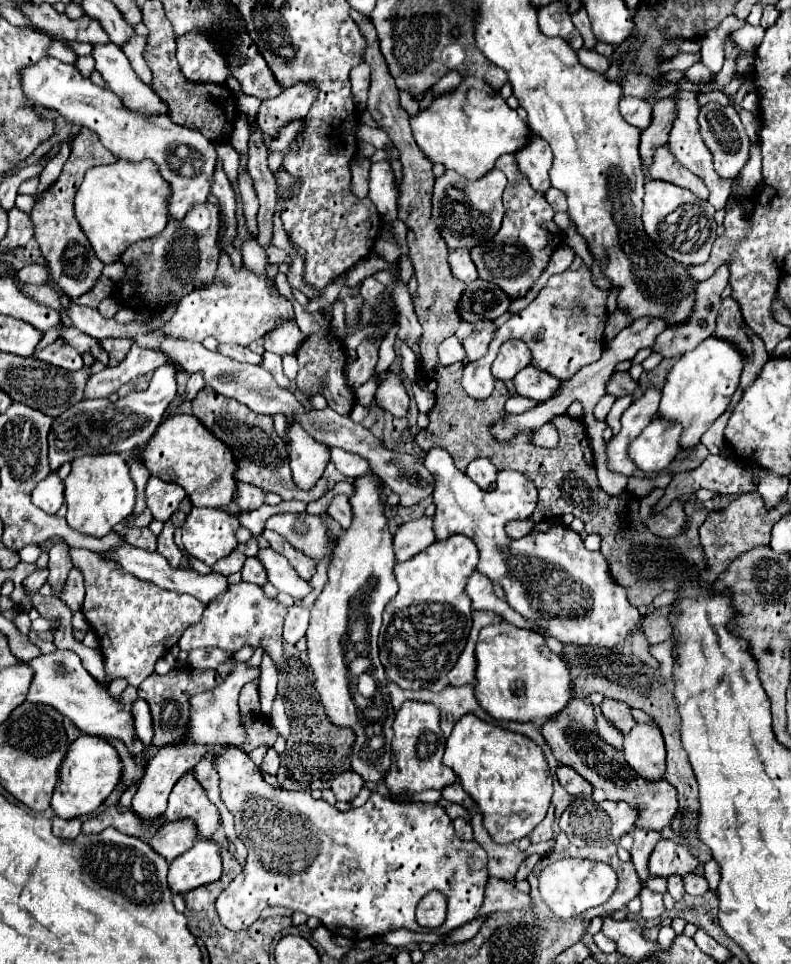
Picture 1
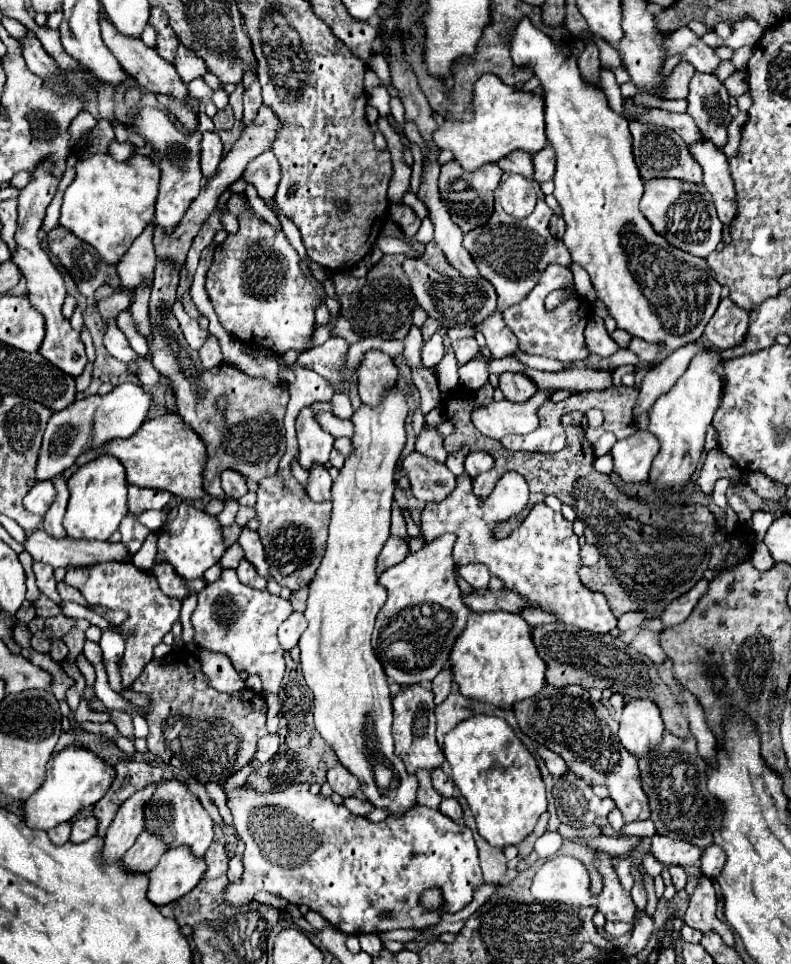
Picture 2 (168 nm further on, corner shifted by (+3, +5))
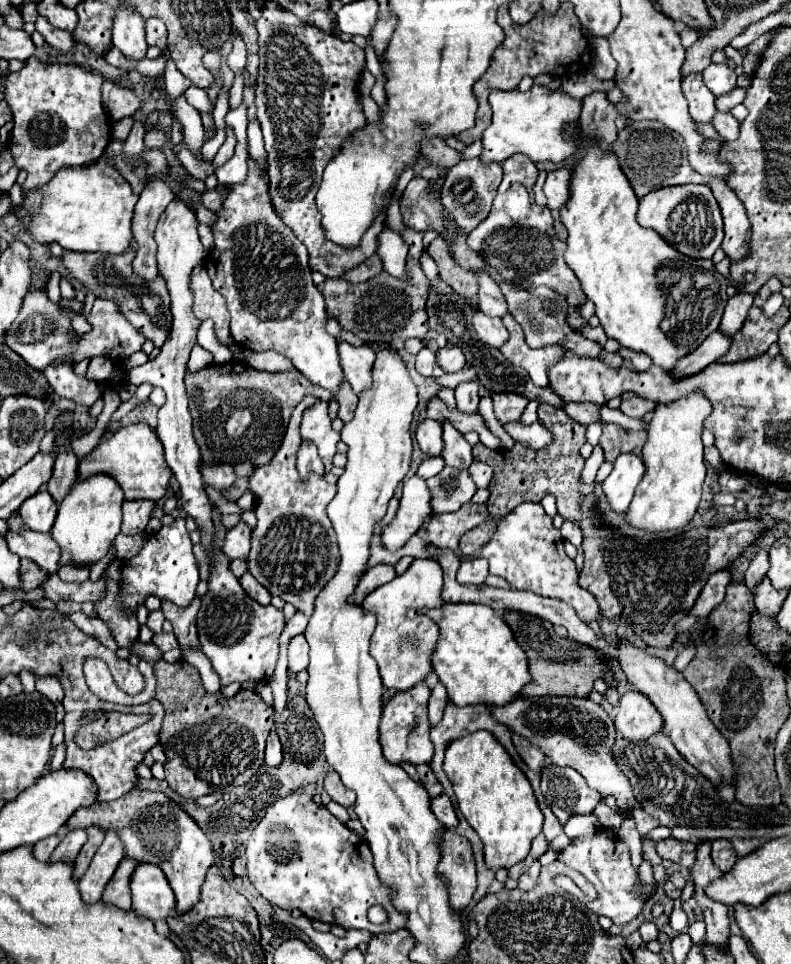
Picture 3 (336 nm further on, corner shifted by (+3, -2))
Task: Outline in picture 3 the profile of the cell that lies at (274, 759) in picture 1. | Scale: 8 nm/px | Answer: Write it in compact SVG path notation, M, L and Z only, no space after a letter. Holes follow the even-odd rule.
M272 731L268 741L266 741L266 751L264 751L264 765L268 767L276 767L282 763L282 747L280 747L280 739L278 735Z

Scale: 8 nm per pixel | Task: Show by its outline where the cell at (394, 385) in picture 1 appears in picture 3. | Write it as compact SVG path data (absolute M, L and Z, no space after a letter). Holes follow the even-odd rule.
M346 341L338 343L338 353L344 375L350 381L354 393L366 391L372 383L372 363L376 361L376 353L366 345L354 347Z

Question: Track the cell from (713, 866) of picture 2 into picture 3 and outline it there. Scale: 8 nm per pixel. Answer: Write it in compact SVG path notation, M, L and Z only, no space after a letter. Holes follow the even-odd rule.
M714 839L712 841L712 863L716 863L716 867L720 871L728 871L728 867L732 863L736 863L736 851L732 849L732 845L726 839Z

